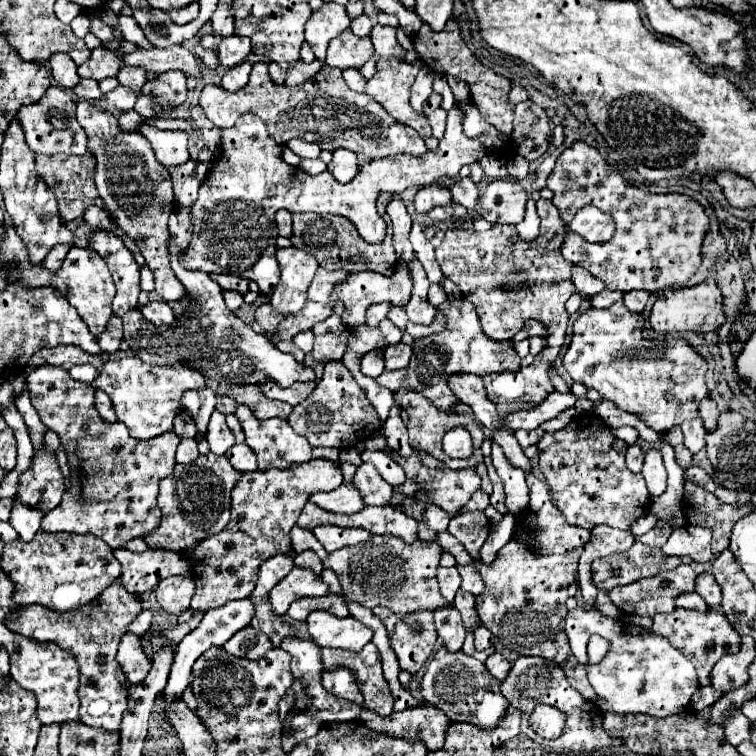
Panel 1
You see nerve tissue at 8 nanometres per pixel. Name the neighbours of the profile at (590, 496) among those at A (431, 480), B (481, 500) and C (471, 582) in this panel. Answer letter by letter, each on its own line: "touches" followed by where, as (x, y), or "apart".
A: apart
B: apart
C: apart

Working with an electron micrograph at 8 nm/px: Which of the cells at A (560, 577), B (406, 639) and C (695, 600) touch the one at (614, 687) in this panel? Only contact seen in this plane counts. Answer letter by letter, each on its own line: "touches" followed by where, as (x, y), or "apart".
A: touches (576, 659)
B: apart
C: apart

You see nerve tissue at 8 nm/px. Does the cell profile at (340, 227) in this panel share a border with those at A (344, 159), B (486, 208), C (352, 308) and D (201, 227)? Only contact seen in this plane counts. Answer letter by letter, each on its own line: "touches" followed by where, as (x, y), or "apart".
A: apart
B: apart
C: touches (375, 272)
D: touches (343, 216)

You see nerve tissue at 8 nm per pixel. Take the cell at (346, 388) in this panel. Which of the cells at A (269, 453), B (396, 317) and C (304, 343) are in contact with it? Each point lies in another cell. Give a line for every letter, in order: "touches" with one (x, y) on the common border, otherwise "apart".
A: touches (299, 434)
B: apart
C: apart

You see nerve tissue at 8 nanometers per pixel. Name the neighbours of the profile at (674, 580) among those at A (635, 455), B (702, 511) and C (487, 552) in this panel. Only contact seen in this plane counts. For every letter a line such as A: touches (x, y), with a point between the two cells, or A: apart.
A: apart
B: apart
C: apart

